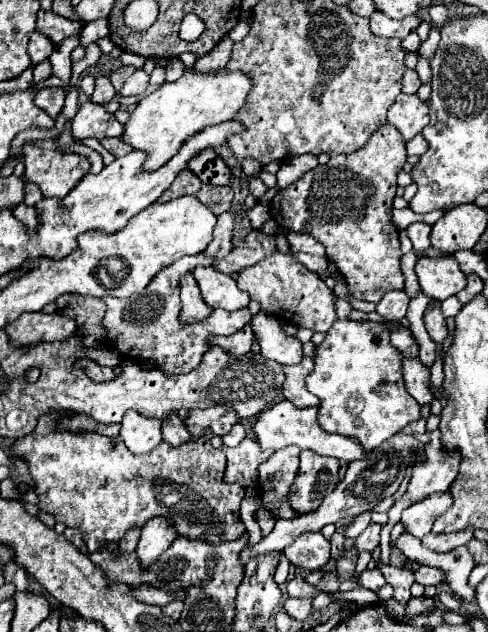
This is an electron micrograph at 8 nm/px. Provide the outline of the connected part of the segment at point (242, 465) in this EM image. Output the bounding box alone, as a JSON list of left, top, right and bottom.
[222,438,270,488]

